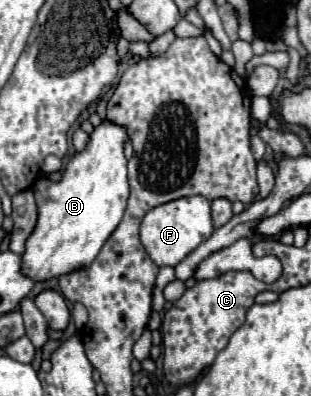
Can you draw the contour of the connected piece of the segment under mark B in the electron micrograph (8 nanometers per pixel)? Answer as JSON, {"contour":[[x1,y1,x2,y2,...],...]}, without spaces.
{"contour":[[103,121,93,133,91,141,85,151,77,153,65,167,63,179,59,183,45,185,45,177,39,179,33,185,37,209,39,209,39,219,29,235,29,241,25,245,25,253,21,255,23,259,23,273,35,281,35,283,45,283,53,277,67,275,71,271,89,267,97,253,101,251,103,243,109,239,109,235,115,231,119,225,125,207,127,207,127,197,129,197,129,183,127,183,127,159,123,155,123,143,127,141,127,131,119,125,113,125,109,121]]}

